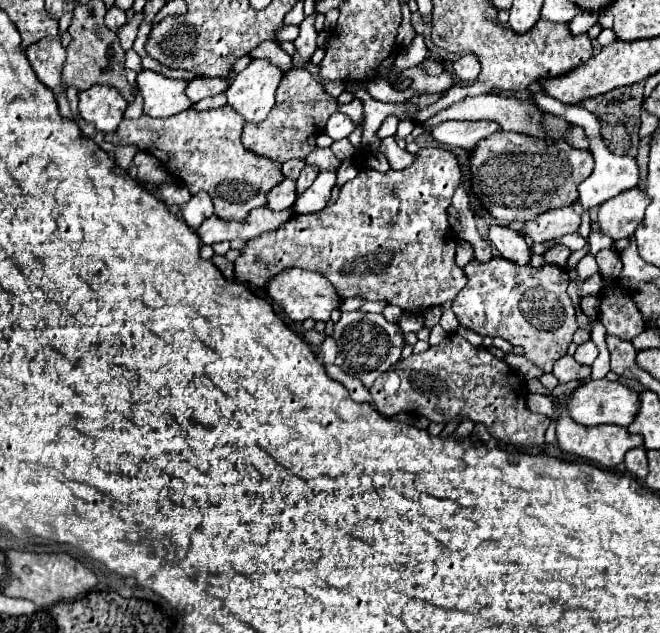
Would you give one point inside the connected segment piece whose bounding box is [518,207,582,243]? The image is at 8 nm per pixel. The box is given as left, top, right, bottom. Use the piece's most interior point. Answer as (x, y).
(548, 226)

